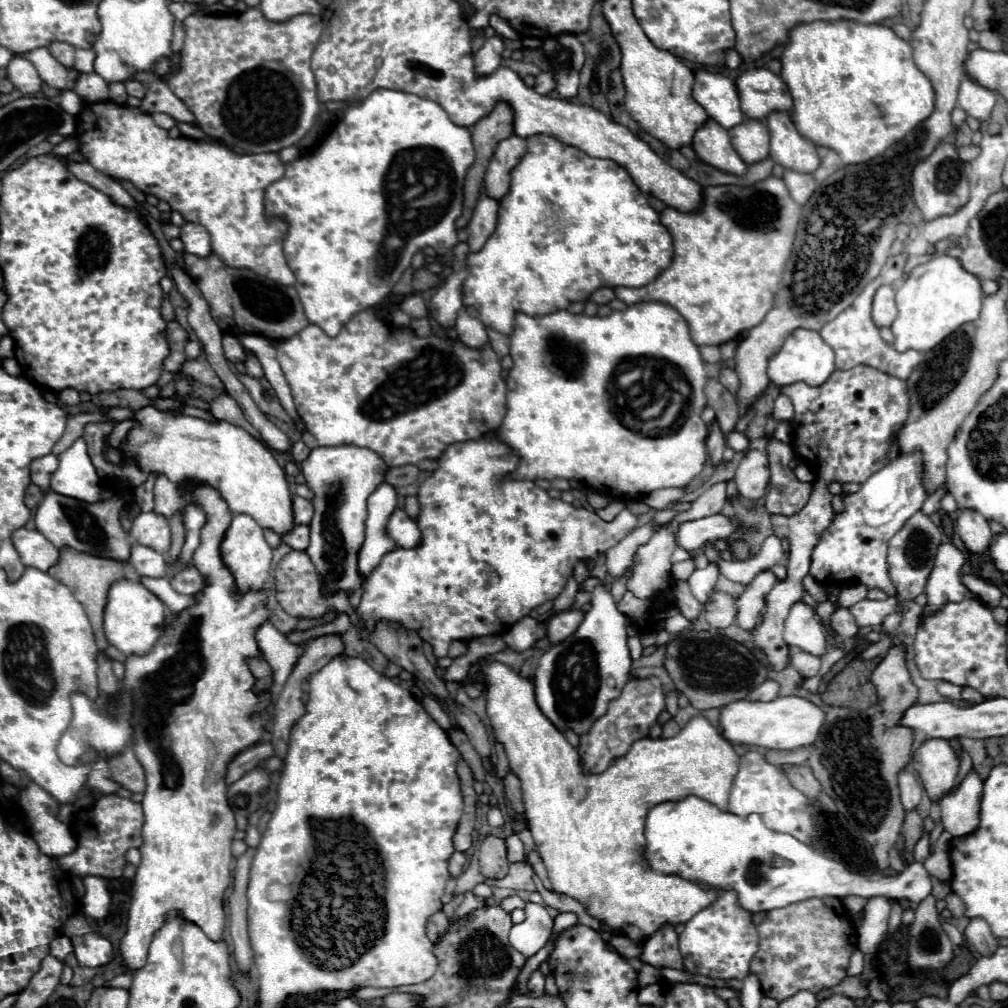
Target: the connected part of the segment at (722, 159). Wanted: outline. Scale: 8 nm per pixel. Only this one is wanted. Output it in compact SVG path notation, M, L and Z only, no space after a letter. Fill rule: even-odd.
M712 118L706 120L694 134L692 138L692 148L696 156L710 166L732 172L732 174L744 174L746 172L746 162L740 160L736 150L732 148L728 140L728 132L714 122Z

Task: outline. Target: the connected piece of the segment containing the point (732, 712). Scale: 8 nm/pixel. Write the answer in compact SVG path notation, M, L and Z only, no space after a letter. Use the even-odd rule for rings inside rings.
M780 696L772 702L750 702L734 700L720 708L720 728L722 738L730 744L746 744L774 750L796 750L800 746L810 746L818 738L820 726L824 724L824 712L816 704L798 696Z

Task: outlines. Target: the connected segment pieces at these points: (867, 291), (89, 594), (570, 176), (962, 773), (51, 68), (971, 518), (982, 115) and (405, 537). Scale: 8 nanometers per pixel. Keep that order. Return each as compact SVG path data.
M900 254L900 256L894 256L886 262L886 266L882 268L880 276L876 280L872 280L864 290L862 294L852 302L852 306L848 306L844 312L840 312L834 320L830 320L822 330L820 330L820 336L824 338L824 342L834 350L836 354L836 368L840 370L848 370L848 368L854 368L858 364L866 364L866 366L872 366L880 372L886 372L890 376L896 376L896 378L908 378L910 372L922 362L922 354L916 352L916 350L908 350L908 352L896 352L890 344L886 344L882 338L880 338L880 332L876 328L876 324L872 322L872 316L870 316L870 310L872 310L872 296L876 292L878 286L882 284L894 284L898 280L904 278L904 260L906 260L906 254Z
M60 548L58 562L52 568L48 568L46 574L52 578L58 578L64 586L68 586L70 592L74 594L74 598L84 606L86 616L88 616L94 636L96 636L96 644L100 650L104 650L106 640L104 640L104 632L102 632L102 616L104 616L104 600L108 596L108 584L112 584L112 580L120 580L120 576L130 576L128 564L120 562L120 560L112 560L112 558L88 556L88 552L78 552L72 548Z
M530 136L528 152L512 170L508 196L500 200L498 226L484 248L468 254L468 278L462 288L466 306L476 304L480 318L496 332L512 332L512 316L524 312L542 316L568 308L572 302L588 300L602 286L646 286L672 262L672 238L660 224L658 214L642 196L628 172L602 158L592 158L578 148L566 146L550 136Z
M962 750L960 755L960 766L955 786L957 786L958 784L960 784L960 782L962 782L962 780L966 777L966 774L968 774L968 772L970 772L972 768L973 763L970 756L966 751Z
M34 48L30 52L24 52L20 54L24 56L26 60L34 62L40 78L54 86L54 88L60 88L60 90L70 90L74 80L76 80L76 70L70 70L70 68L64 68L50 52L48 48Z
M960 508L956 518L956 530L961 542L970 552L984 552L992 540L992 532L988 528L988 522L980 512Z
M970 76L962 78L960 90L958 90L958 106L962 110L966 110L968 116L974 116L980 122L988 120L990 112L996 104L996 98L998 98L998 94L994 90L982 88Z
M396 510L388 520L388 534L402 546L402 548L416 548L422 542L422 532L418 524L408 518L404 510Z

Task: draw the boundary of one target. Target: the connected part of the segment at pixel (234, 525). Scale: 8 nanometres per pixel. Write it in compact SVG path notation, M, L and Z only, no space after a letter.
M236 514L230 522L230 526L224 532L224 538L220 542L220 556L224 566L232 572L236 582L236 594L256 592L264 588L264 582L270 572L272 562L272 548L266 544L262 528L248 516L248 514Z

